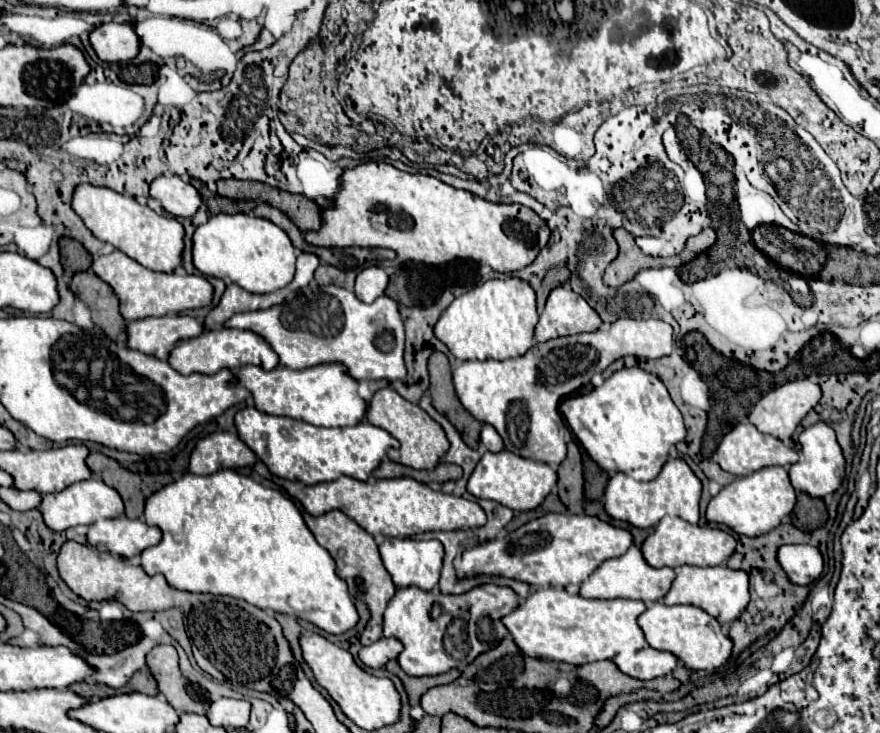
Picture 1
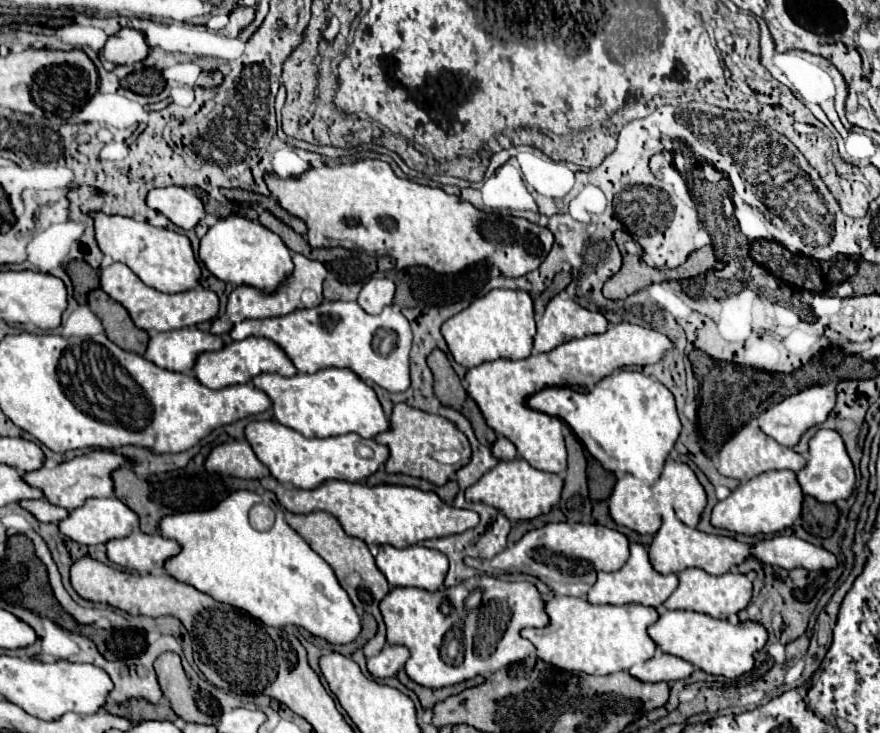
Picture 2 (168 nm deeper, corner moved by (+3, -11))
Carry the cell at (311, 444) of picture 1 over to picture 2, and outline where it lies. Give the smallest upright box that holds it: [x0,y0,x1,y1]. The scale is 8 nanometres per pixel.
[245,420,389,490]

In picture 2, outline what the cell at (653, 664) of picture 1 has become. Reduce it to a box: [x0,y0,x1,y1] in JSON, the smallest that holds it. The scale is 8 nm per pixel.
[629,650,693,682]

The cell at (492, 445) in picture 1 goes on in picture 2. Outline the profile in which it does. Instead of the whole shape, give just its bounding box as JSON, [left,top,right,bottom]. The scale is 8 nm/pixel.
[491,436,517,460]

